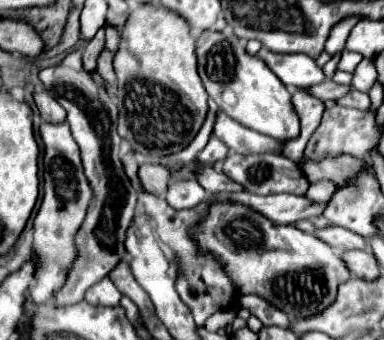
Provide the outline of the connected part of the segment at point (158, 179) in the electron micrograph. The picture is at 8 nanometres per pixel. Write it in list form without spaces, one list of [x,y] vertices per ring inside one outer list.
[[[147,162],[147,164],[139,166],[139,178],[147,192],[151,192],[155,196],[165,196],[169,182],[171,182],[171,170],[167,170],[161,164]]]

